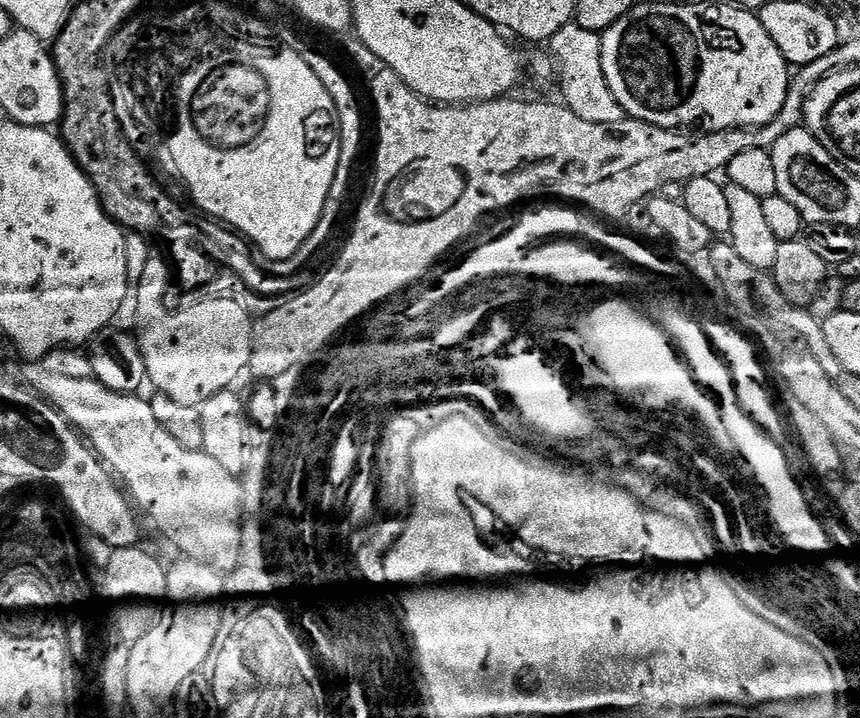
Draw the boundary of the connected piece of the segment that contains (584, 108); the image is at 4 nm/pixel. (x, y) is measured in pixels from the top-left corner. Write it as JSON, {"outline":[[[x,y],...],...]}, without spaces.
{"outline":[[[573,22],[562,27],[551,37],[548,48],[558,67],[558,80],[560,76],[567,96],[573,99],[566,104],[572,112],[588,122],[598,122],[602,125],[610,125],[626,118],[625,110],[614,98],[602,70],[599,33],[585,30]]]}

